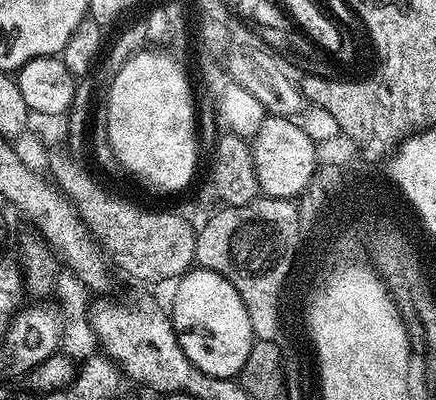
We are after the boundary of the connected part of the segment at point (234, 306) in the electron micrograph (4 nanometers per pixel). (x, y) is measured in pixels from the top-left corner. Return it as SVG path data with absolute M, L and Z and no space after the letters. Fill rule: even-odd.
M195 266L177 280L174 304L168 310L168 318L178 332L180 349L204 373L221 379L234 379L248 359L255 338L252 321L248 321L248 309L240 301L240 293L220 273Z

